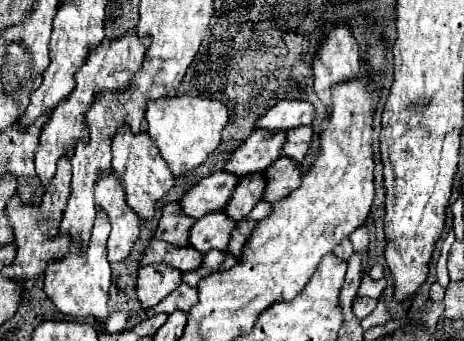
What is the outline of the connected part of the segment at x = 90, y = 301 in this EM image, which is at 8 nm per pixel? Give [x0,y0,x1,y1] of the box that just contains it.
[44,210,110,320]

